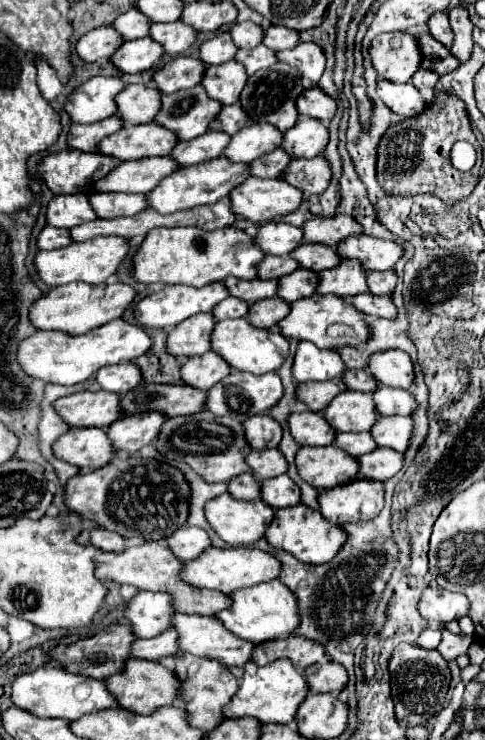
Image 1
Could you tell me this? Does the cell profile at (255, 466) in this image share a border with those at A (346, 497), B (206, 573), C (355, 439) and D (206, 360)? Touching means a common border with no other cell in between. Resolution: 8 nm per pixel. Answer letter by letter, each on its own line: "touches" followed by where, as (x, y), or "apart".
A: apart
B: apart
C: apart
D: apart

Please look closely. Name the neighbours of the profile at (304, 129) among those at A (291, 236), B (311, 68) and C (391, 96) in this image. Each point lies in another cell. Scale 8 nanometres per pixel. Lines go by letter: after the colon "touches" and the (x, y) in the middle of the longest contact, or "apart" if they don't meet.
A: apart
B: apart
C: apart

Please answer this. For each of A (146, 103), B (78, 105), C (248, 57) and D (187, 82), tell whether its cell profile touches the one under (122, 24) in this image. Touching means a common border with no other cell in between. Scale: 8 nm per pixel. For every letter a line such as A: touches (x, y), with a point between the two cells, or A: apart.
A: apart
B: apart
C: apart
D: apart

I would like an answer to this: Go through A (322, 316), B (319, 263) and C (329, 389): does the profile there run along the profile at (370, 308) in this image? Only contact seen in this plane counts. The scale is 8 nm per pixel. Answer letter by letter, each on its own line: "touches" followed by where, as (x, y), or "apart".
A: touches (357, 310)
B: apart
C: apart

